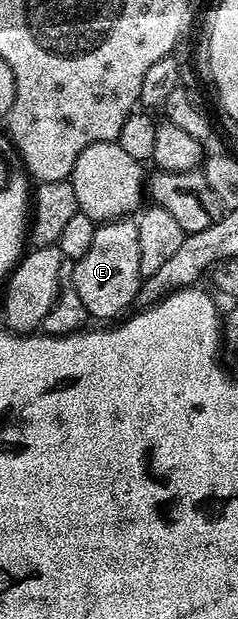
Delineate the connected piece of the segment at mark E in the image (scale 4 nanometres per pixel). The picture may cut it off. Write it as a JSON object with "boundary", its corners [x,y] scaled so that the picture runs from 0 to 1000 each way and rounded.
{"boundary":[[[538,349],[403,363],[374,407],[311,418],[303,430],[315,431],[303,436],[294,431],[290,446],[324,465],[324,478],[340,478],[340,491],[357,491],[387,515],[496,515],[521,504],[546,502],[550,488],[559,494],[580,483],[584,459],[609,447],[592,439],[592,393],[576,389],[571,354]]]}

